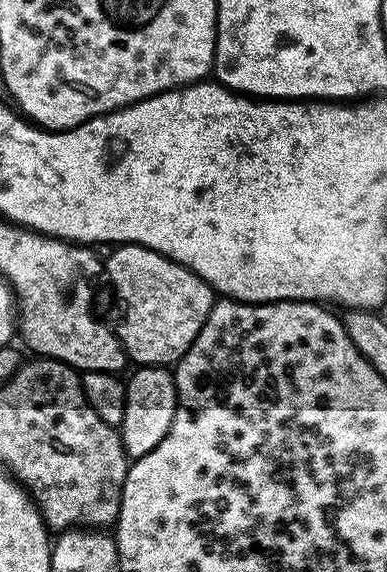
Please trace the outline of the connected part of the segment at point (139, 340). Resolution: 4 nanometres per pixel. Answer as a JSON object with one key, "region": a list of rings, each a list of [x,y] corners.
{"region":[[[119,245],[107,259],[107,275],[115,286],[115,295],[123,306],[123,320],[117,326],[119,342],[127,352],[128,360],[139,365],[175,365],[191,348],[197,333],[205,325],[211,308],[217,302],[216,292],[189,267],[167,259],[157,251],[138,245]]]}

